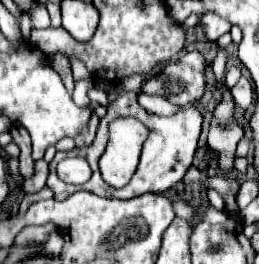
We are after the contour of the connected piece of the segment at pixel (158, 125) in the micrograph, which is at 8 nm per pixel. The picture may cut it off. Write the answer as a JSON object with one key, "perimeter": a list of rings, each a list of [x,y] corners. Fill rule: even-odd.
{"perimeter":[[[121,91],[117,95],[117,101],[109,103],[107,106],[107,117],[103,117],[100,120],[97,128],[97,137],[93,141],[91,147],[85,147],[85,149],[73,149],[73,151],[67,151],[67,153],[57,153],[55,159],[49,163],[49,179],[47,179],[47,187],[55,193],[55,199],[61,201],[61,199],[67,199],[71,193],[79,191],[79,189],[85,189],[85,191],[91,191],[99,197],[115,197],[115,199],[131,199],[131,197],[139,197],[139,195],[145,195],[145,193],[165,193],[167,189],[171,189],[177,181],[181,181],[187,173],[187,169],[191,167],[193,163],[193,155],[197,151],[197,141],[199,141],[199,135],[201,135],[201,123],[203,123],[203,117],[201,113],[191,105],[187,109],[181,109],[177,115],[173,117],[159,117],[152,113],[147,113],[141,105],[138,103],[138,93],[131,91]],[[118,117],[135,117],[141,119],[149,129],[149,137],[147,137],[147,143],[143,145],[143,155],[141,155],[141,161],[137,165],[137,171],[133,175],[133,179],[121,187],[121,189],[115,189],[111,185],[107,185],[99,173],[99,157],[103,155],[103,143],[107,143],[107,123],[111,119]],[[65,157],[83,157],[89,165],[91,165],[91,179],[83,185],[67,185],[63,183],[57,173],[55,173],[55,165],[65,159]]]}

